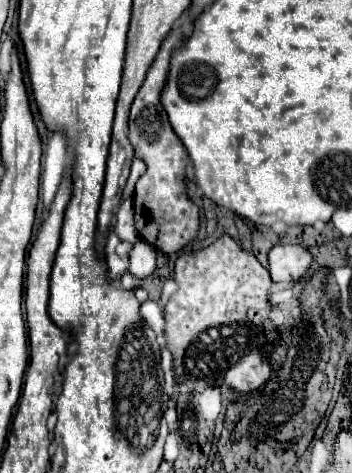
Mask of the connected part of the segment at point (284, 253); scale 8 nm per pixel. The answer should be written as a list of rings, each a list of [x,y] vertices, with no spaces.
[[[276,244],[268,252],[268,270],[274,282],[296,282],[312,264],[312,254],[298,244]]]

